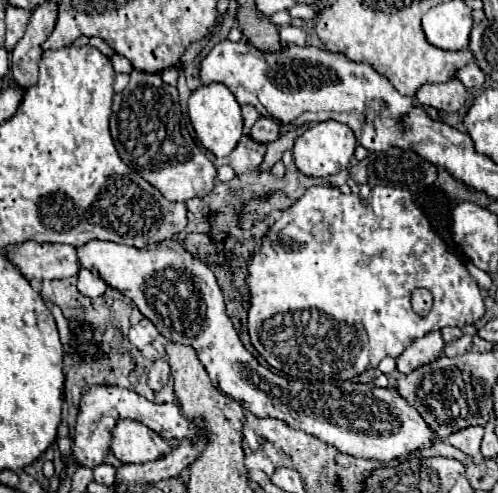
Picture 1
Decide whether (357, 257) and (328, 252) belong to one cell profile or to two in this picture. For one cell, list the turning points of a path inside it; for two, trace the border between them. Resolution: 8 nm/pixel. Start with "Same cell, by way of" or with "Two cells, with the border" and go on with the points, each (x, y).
Same cell, by way of (329, 255)

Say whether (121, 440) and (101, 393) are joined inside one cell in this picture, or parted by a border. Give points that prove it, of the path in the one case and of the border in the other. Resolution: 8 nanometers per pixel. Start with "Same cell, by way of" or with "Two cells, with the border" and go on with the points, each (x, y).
Two cells, with the border (111, 454), (113, 429), (123, 419), (137, 420), (168, 441)

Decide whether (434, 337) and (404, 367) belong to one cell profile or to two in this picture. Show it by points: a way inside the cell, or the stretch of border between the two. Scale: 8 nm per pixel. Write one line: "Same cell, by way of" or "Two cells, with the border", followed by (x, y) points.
Same cell, by way of (421, 356), (404, 360)

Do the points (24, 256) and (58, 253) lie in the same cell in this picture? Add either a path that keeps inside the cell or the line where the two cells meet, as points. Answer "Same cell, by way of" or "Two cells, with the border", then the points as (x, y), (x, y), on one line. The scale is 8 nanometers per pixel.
Same cell, by way of (33, 260)

